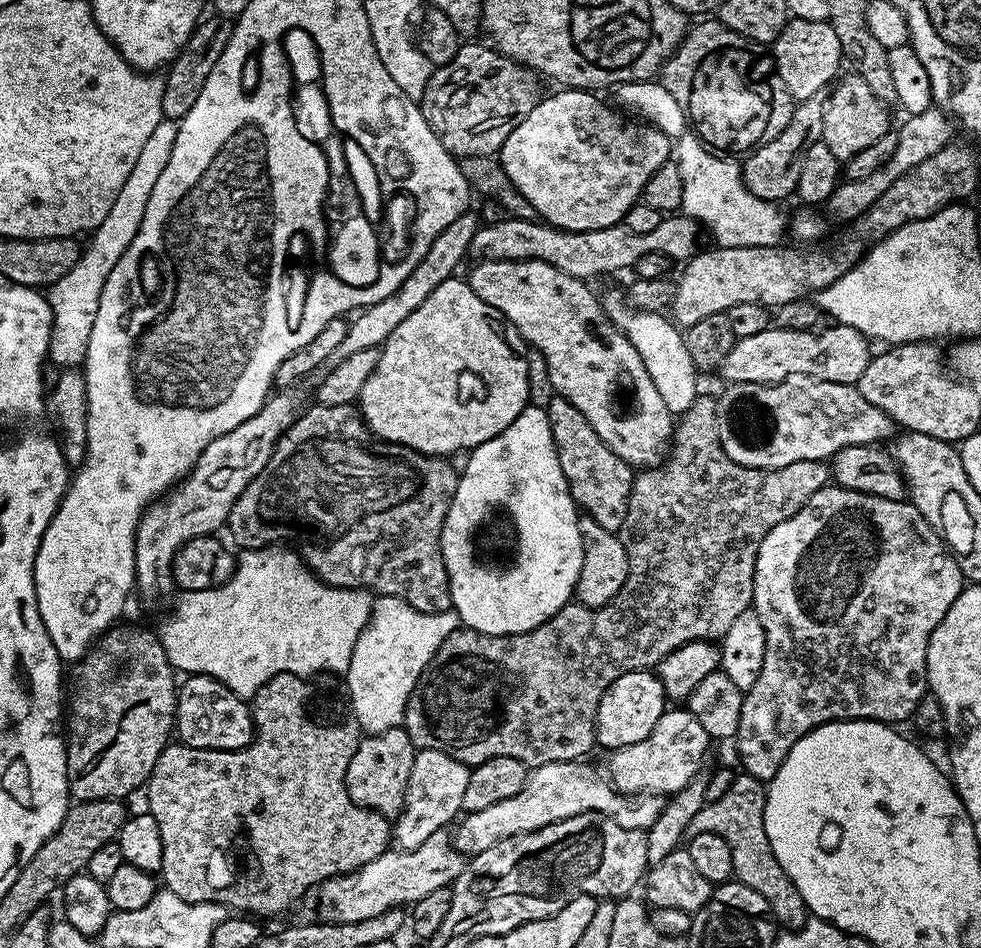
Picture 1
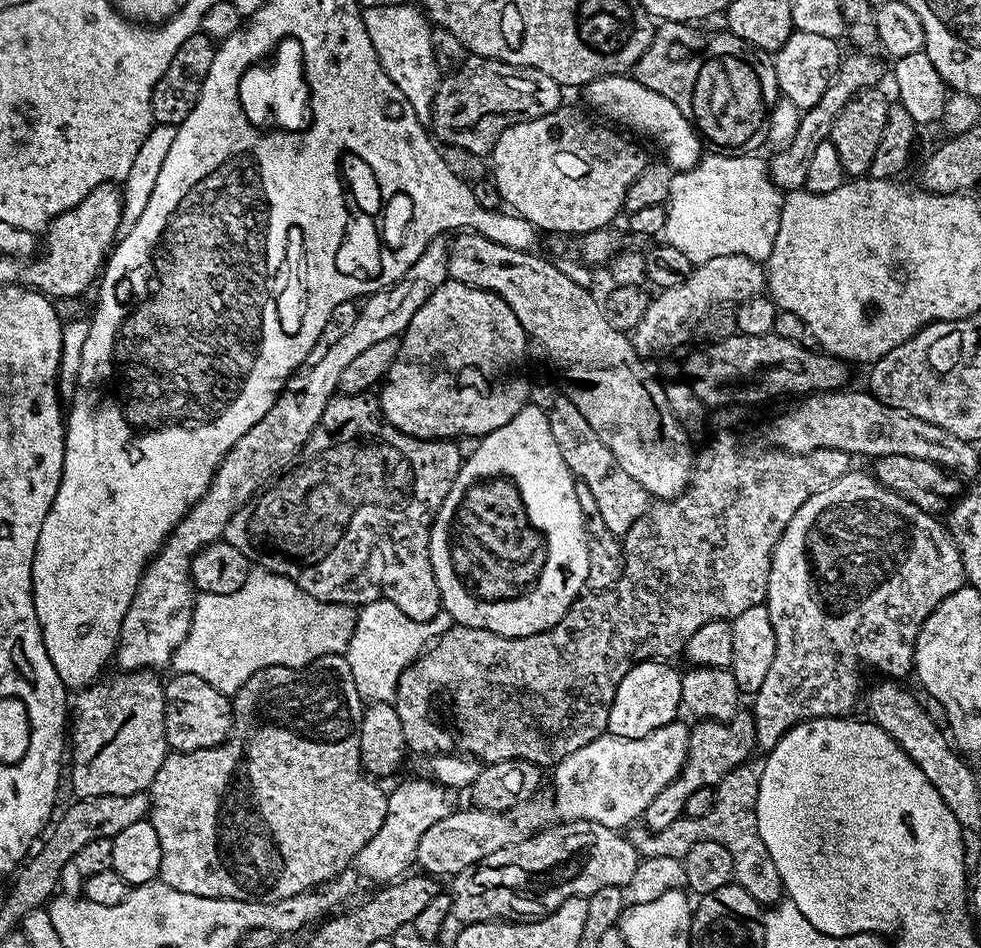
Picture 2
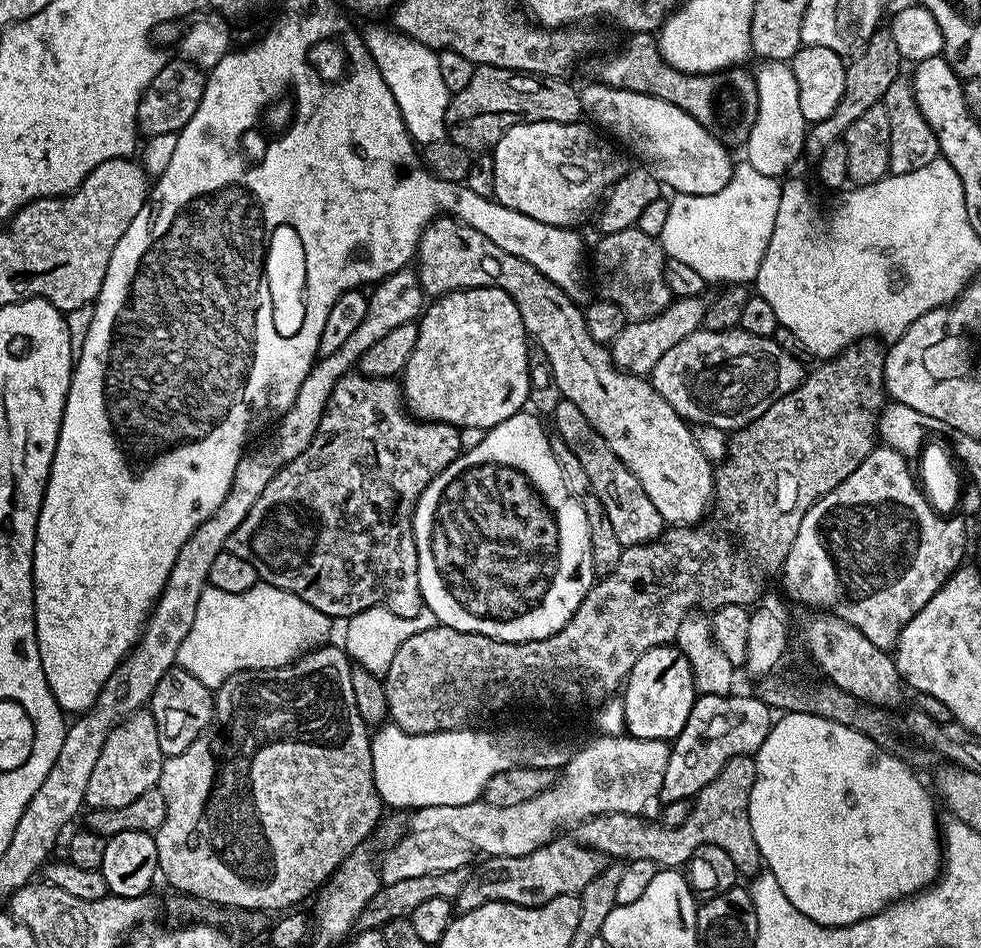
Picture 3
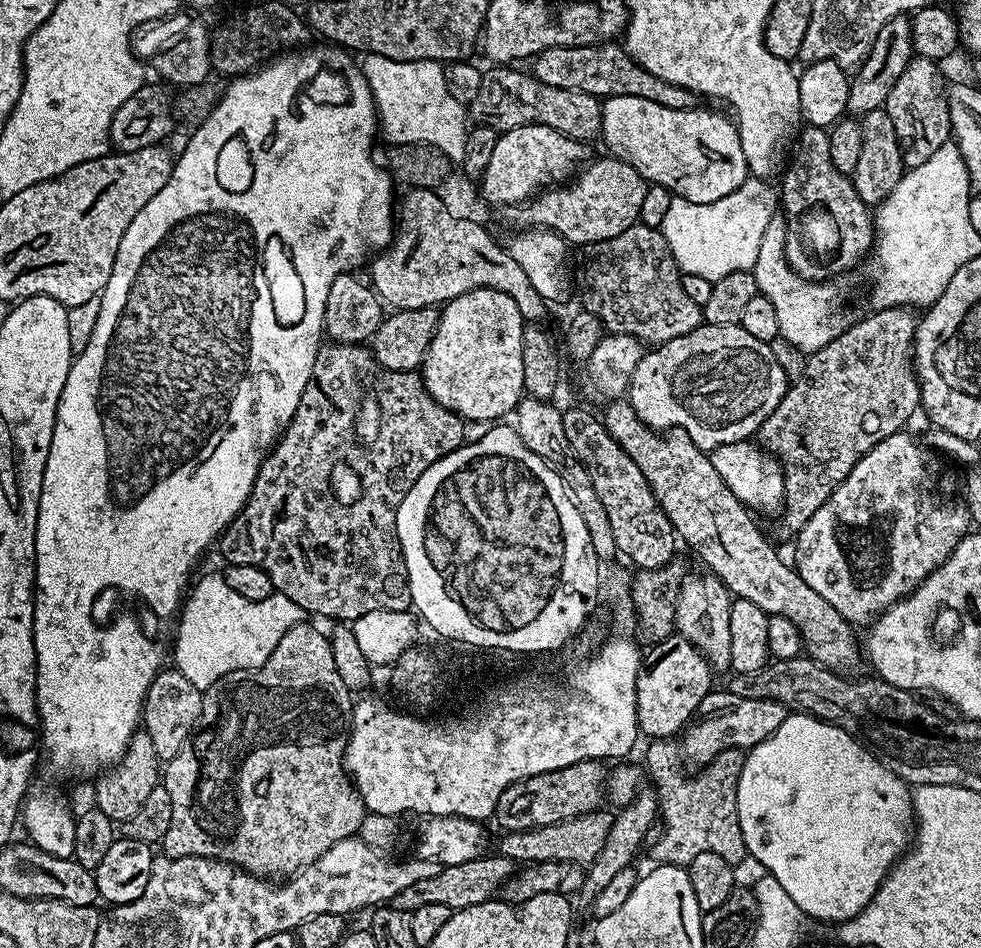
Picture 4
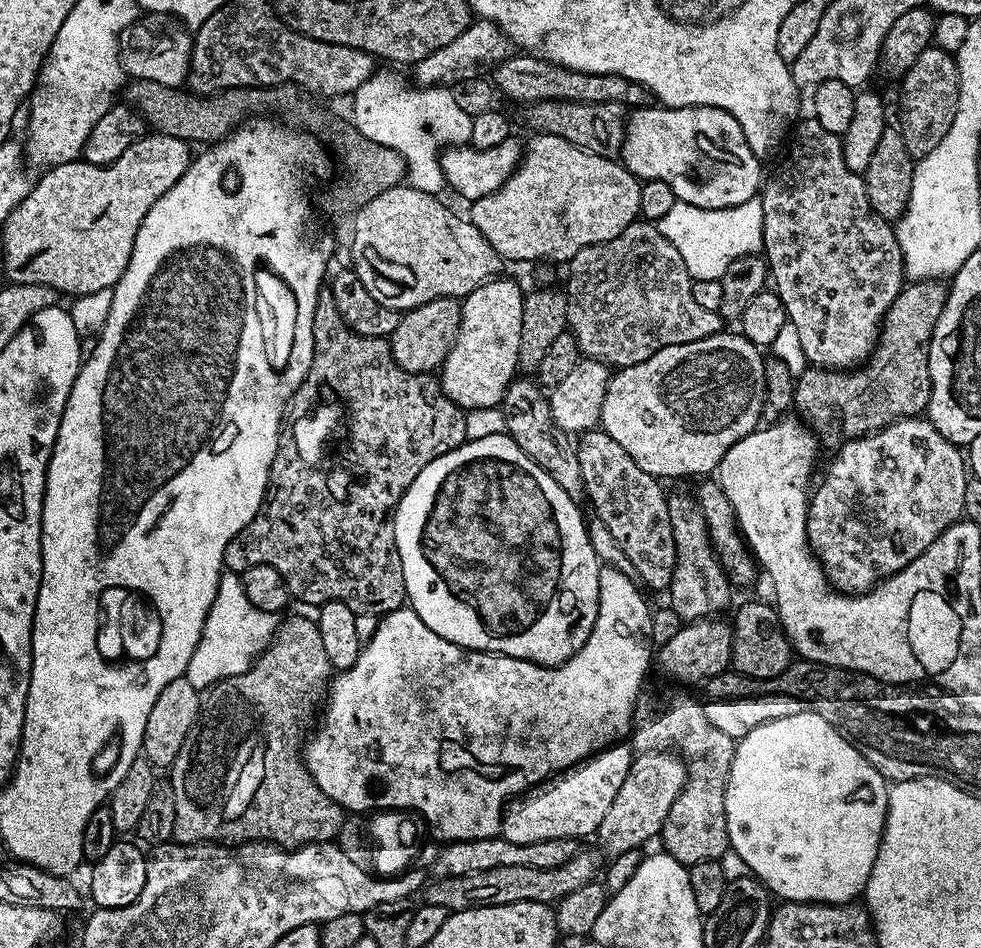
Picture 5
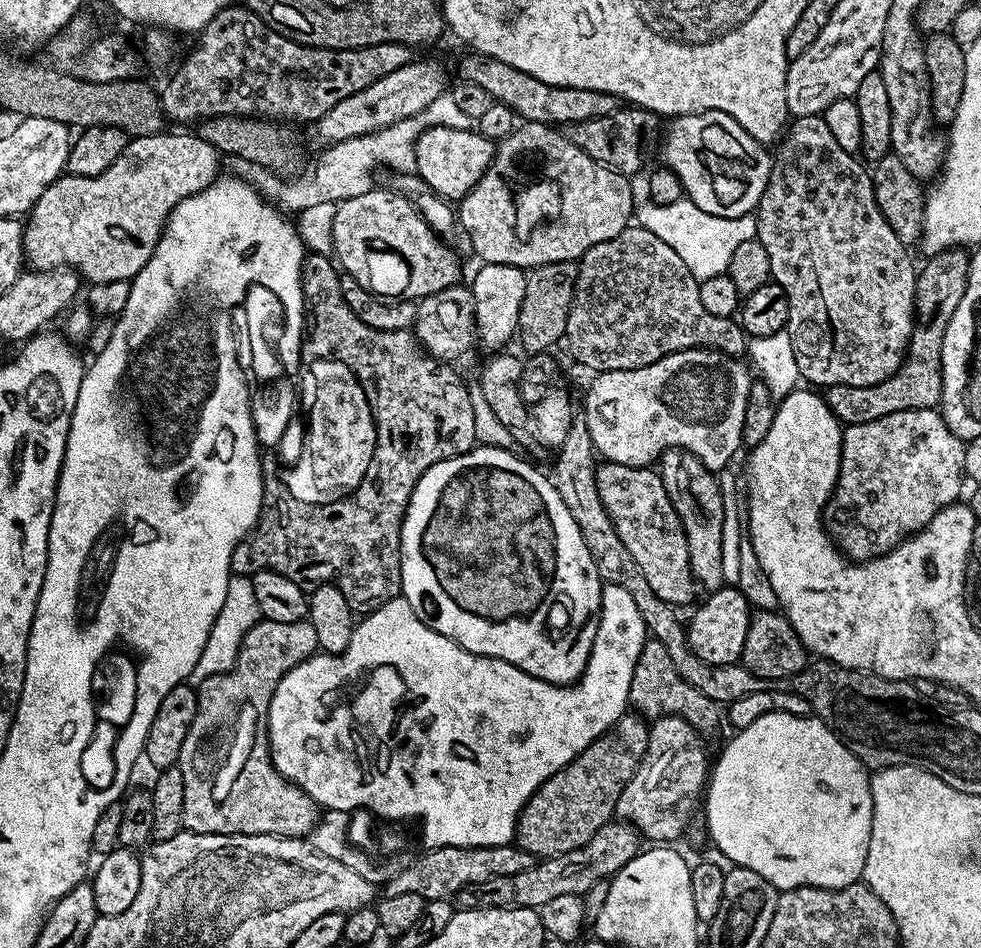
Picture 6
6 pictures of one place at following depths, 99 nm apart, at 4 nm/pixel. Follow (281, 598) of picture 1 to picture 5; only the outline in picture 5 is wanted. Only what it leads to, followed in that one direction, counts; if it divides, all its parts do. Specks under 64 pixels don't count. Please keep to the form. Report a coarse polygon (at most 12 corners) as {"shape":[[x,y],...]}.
{"shape":[[225,571],[190,654],[203,690],[251,668],[271,644],[277,613],[246,598]]}

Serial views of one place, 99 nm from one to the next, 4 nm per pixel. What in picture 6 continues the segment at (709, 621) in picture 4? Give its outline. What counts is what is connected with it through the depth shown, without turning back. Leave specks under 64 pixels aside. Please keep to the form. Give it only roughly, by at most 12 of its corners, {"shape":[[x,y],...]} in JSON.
{"shape":[[684,448],[658,461],[692,579],[724,584],[717,473]]}

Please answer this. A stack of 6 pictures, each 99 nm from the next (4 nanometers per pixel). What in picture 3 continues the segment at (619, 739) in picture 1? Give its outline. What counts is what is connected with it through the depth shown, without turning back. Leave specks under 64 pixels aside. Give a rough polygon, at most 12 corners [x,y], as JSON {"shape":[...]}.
{"shape":[[672,644],[637,658],[622,685],[627,735],[682,734],[697,695]]}

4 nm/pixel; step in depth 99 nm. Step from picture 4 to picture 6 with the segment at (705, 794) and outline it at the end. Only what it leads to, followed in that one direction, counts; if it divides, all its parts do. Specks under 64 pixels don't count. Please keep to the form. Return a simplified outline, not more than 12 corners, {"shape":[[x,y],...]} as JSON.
{"shape":[[649,639],[630,678],[631,711],[682,716],[709,734],[722,708]]}

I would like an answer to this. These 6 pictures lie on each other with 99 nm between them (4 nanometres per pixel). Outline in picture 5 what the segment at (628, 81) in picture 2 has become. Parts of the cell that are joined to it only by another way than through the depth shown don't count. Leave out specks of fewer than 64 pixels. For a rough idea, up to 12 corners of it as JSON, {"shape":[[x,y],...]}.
{"shape":[[637,108],[622,163],[690,206],[738,206],[761,157],[721,108]]}

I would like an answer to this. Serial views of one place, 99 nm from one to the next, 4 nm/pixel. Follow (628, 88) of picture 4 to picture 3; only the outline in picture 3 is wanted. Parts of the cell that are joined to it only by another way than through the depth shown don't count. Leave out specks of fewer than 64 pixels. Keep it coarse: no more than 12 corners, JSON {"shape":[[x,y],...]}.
{"shape":[[651,32],[600,64],[599,83],[690,113],[725,145],[756,120],[756,81],[737,66],[674,70]]}

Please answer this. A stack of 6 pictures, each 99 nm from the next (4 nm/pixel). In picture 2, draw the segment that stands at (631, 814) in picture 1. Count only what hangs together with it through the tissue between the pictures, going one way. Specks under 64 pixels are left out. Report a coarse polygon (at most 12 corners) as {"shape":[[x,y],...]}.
{"shape":[[528,810],[434,822],[415,863],[451,878],[537,831]]}

